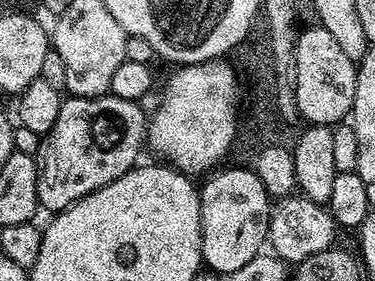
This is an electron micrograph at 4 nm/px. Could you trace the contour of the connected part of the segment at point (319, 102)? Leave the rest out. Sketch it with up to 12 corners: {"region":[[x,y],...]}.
{"region":[[332,34],[298,36],[296,102],[307,125],[354,110],[356,61]]}

